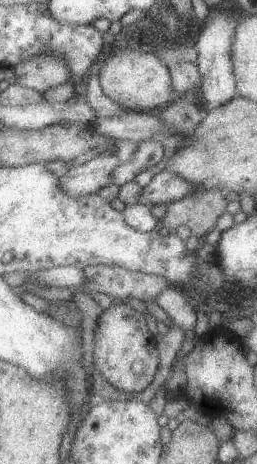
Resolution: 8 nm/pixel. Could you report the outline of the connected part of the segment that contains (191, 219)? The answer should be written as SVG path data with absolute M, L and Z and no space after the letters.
M198 188L193 196L167 205L161 228L173 233L179 226L188 226L191 235L201 238L214 228L227 203L224 190Z

